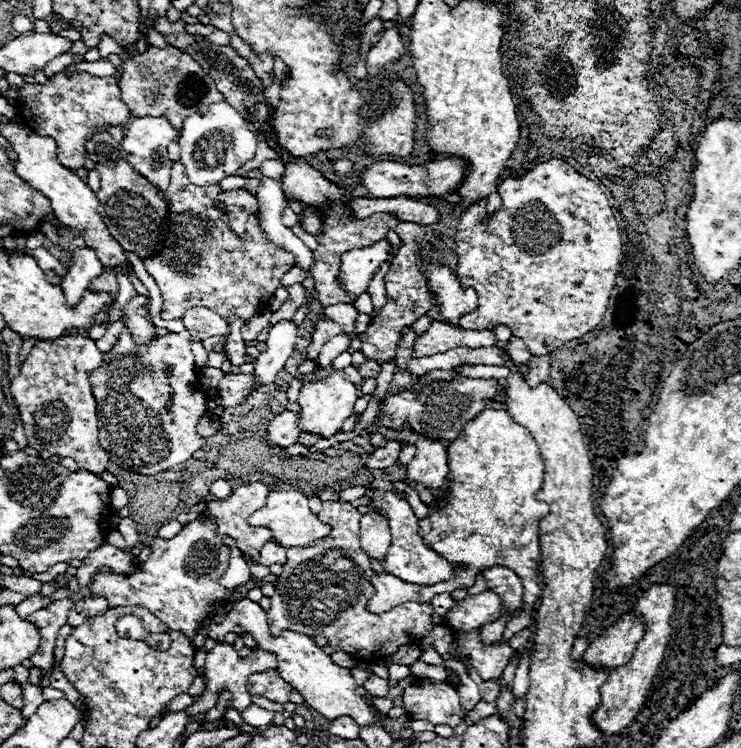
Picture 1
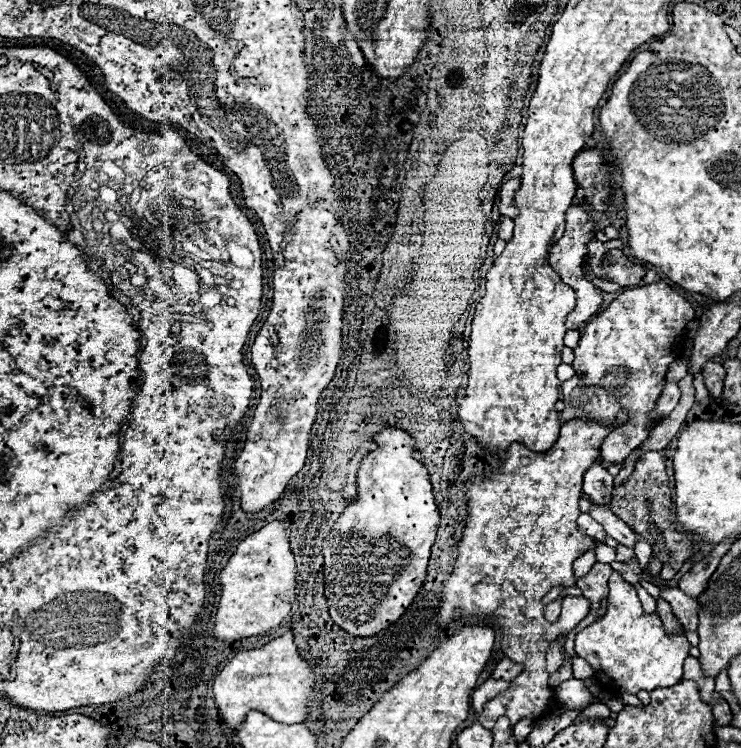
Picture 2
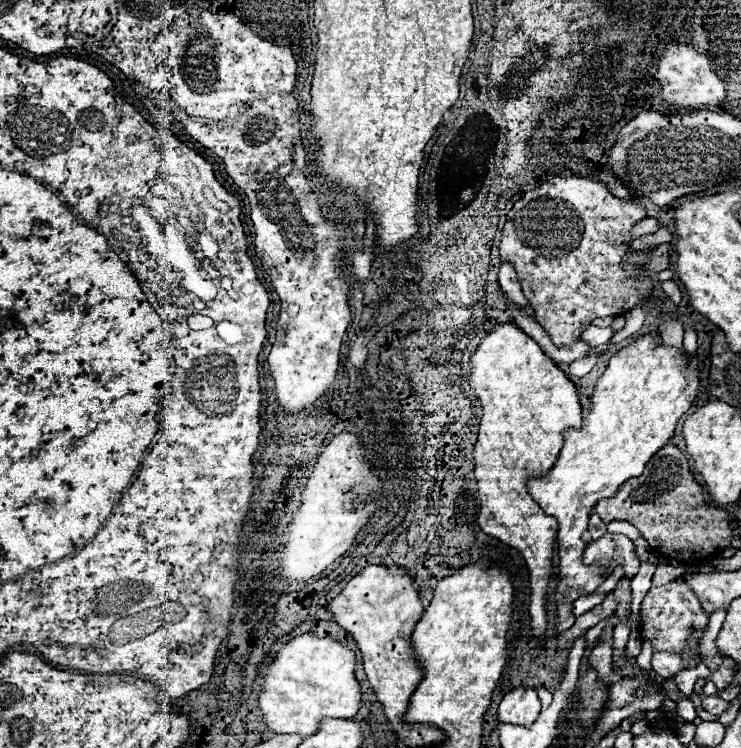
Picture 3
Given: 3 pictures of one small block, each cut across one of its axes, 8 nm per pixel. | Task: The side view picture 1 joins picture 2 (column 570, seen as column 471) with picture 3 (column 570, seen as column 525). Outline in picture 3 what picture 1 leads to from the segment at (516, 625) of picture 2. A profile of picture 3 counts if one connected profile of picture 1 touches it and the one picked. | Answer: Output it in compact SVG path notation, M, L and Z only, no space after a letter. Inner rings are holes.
M648 334L630 346L622 348L616 352L610 362L606 372L600 376L590 402L592 410L584 414L584 424L582 428L568 428L564 430L564 446L560 450L560 456L550 472L538 478L528 480L528 492L532 498L540 504L540 508L546 514L552 514L558 520L558 554L560 554L560 580L556 592L560 592L558 600L558 616L554 618L556 632L562 634L572 628L574 624L574 614L570 612L572 602L580 596L592 594L608 576L600 574L602 564L594 562L586 566L582 562L582 552L586 548L582 534L588 530L588 520L590 520L590 510L596 506L598 500L610 498L616 494L618 486L634 476L640 476L648 460L674 436L676 422L680 416L688 412L692 406L692 400L698 390L698 360L690 360L686 352L662 344L662 340L656 334Z

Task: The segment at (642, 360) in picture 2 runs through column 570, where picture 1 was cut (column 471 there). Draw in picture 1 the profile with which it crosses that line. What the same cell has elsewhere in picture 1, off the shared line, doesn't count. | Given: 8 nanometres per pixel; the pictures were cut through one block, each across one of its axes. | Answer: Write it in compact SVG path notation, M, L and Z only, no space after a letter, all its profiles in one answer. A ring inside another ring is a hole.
M412 326L402 328L402 336L398 340L398 354L396 354L396 374L390 382L388 394L382 402L382 408L378 412L378 416L374 418L376 426L384 426L384 428L404 428L406 424L412 428L412 432L416 434L424 434L426 438L434 438L434 440L446 440L452 442L458 438L458 434L464 430L464 424L474 420L488 404L496 402L496 396L502 394L502 386L498 380L494 378L454 378L450 382L446 380L438 380L438 382L430 382L422 392L418 392L414 386L420 380L420 376L412 376L406 368L406 362L412 358L412 350L414 350L414 342L418 338L416 332L412 332Z

